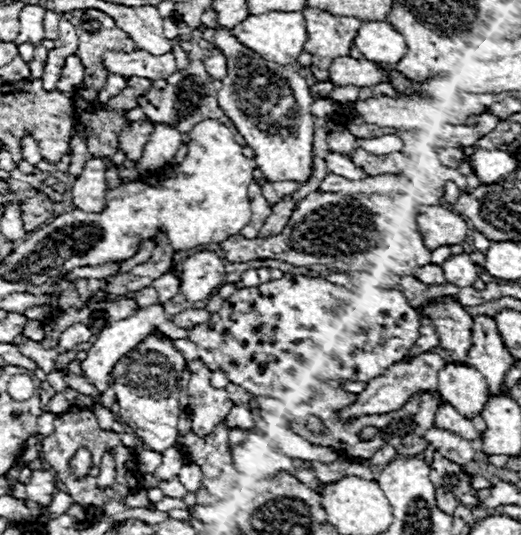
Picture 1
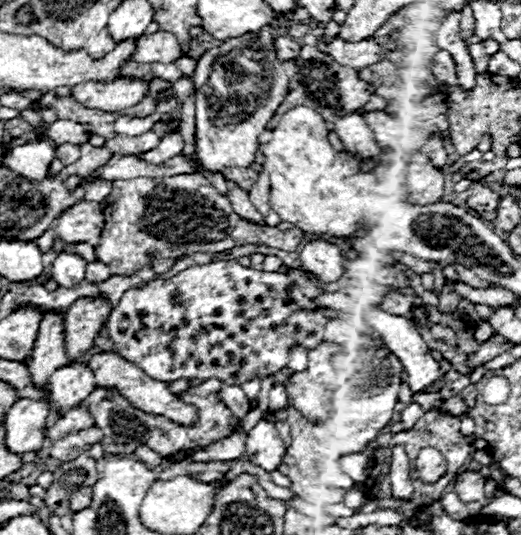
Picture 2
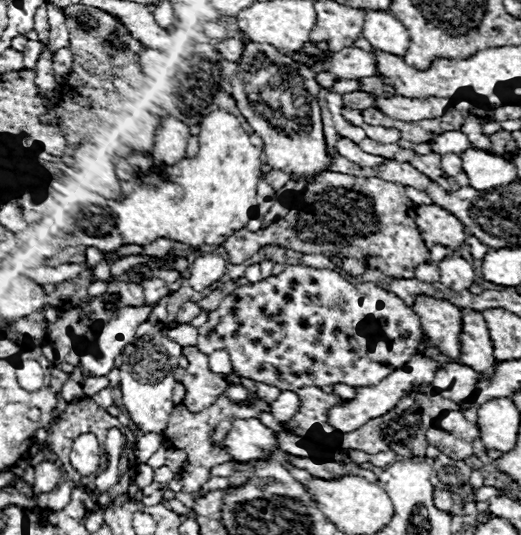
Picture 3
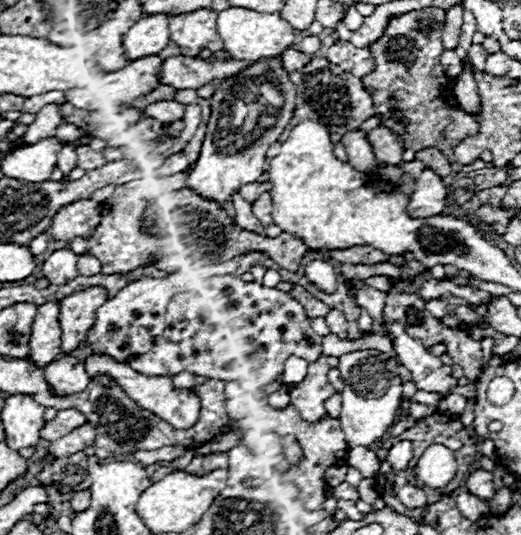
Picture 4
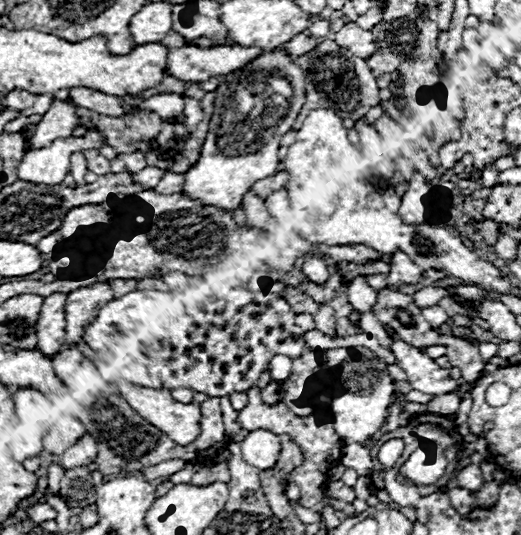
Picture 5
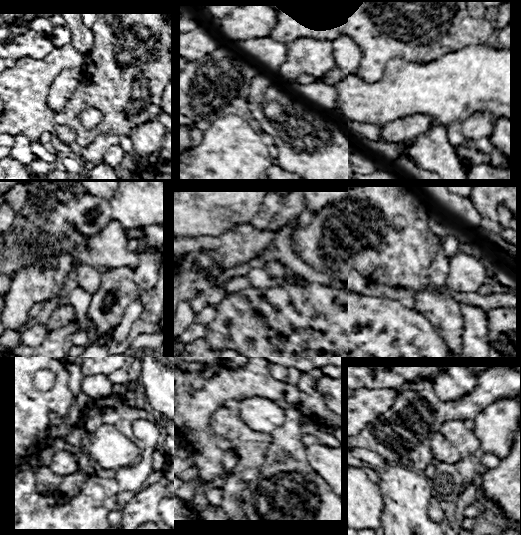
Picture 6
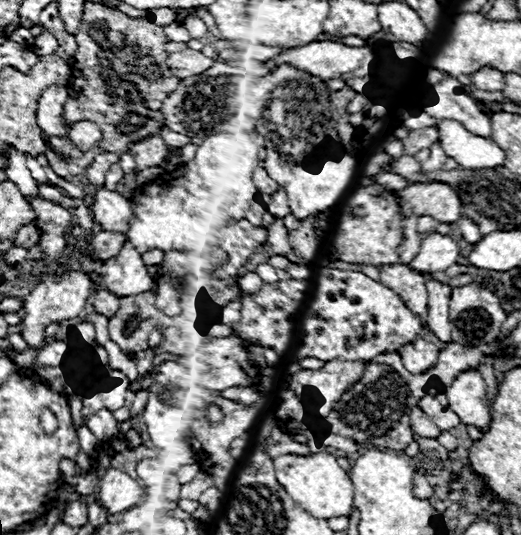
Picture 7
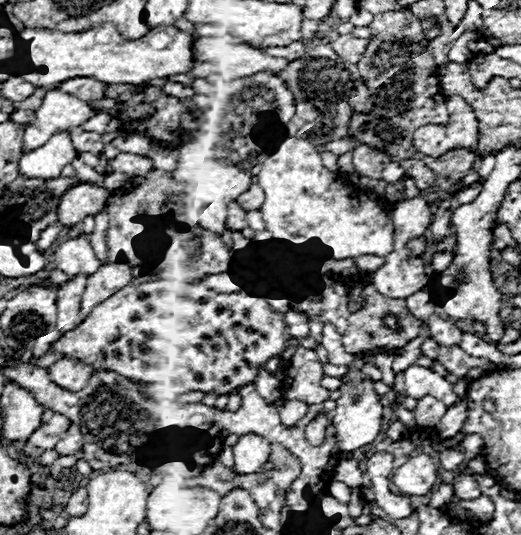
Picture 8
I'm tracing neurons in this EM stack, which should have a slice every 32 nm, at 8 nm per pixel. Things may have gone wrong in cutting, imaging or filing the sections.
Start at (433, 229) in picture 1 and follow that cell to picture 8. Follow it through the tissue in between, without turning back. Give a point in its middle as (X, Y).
(78, 201)

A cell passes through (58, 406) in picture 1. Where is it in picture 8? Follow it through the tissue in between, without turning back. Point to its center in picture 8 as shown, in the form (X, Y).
(428, 411)

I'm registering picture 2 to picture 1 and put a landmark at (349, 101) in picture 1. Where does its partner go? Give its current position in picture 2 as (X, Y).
(158, 78)

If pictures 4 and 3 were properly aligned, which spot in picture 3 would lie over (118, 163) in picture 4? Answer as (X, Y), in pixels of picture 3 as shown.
(401, 165)

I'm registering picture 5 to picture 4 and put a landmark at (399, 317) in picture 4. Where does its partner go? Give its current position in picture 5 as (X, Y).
(392, 318)

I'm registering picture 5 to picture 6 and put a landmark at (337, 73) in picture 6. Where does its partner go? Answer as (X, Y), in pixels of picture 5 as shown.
(171, 37)

